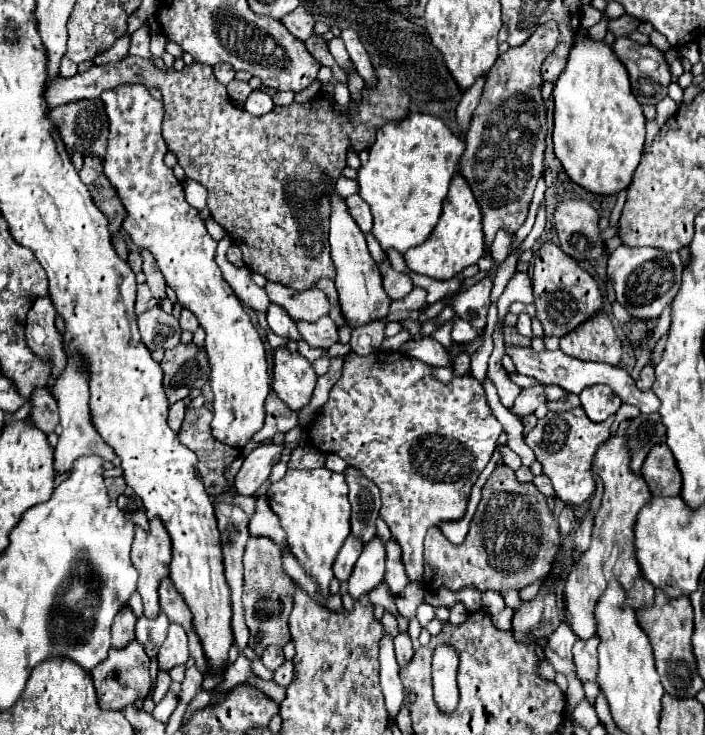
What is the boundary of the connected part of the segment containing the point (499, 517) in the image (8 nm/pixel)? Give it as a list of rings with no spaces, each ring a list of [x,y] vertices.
[[[500,465],[482,489],[482,501],[464,543],[452,545],[442,537],[438,527],[426,533],[424,585],[428,589],[446,587],[450,591],[460,591],[464,587],[476,587],[478,591],[520,591],[548,575],[560,545],[558,521],[550,513],[546,497],[532,483],[518,483],[514,471]]]

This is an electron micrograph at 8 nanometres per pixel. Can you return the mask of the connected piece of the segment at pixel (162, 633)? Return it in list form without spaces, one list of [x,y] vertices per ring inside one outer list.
[[[164,613],[158,615],[158,619],[148,619],[148,617],[138,617],[136,621],[136,639],[144,645],[146,655],[152,659],[156,659],[156,653],[162,645],[162,641],[166,639],[166,631],[168,631],[168,617]]]

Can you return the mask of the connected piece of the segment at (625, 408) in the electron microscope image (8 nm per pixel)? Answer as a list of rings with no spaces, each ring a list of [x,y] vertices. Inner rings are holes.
[[[622,403],[621,407],[618,409],[618,411],[615,414],[615,421],[612,424],[611,427],[611,436],[614,436],[616,434],[617,428],[619,424],[628,419],[628,418],[634,418],[637,417],[640,414],[640,410],[634,406],[629,405],[628,403]]]

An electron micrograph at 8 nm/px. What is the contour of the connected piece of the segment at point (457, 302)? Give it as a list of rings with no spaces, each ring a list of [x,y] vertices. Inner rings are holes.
[[[486,277],[472,285],[470,289],[460,291],[454,299],[450,299],[446,305],[452,307],[452,311],[460,317],[472,323],[472,327],[480,327],[480,331],[486,327],[486,313],[490,307],[490,289],[492,289],[492,277]]]

